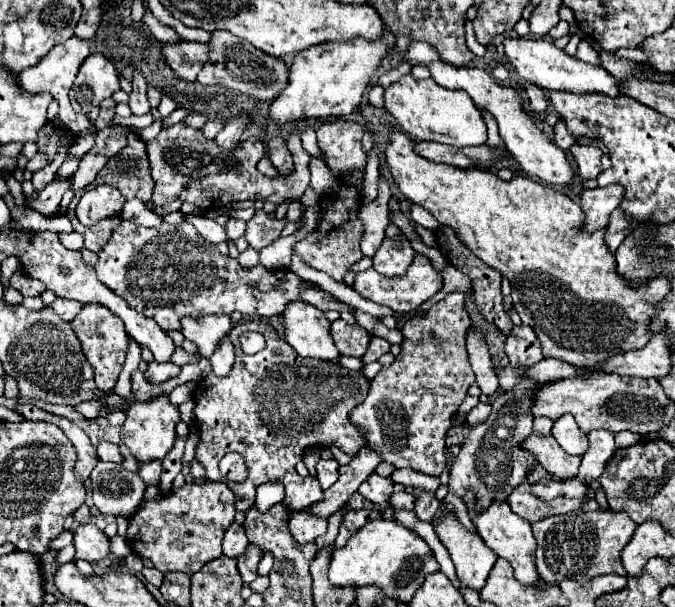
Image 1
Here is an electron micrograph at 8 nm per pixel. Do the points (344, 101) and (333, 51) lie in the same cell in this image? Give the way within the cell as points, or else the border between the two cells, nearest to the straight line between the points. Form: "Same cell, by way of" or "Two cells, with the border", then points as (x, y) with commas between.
Same cell, by way of (343, 78)

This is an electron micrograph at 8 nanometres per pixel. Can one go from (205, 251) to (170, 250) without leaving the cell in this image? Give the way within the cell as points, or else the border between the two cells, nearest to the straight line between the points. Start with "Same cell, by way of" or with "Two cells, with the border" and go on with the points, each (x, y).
Same cell, by way of (187, 257)

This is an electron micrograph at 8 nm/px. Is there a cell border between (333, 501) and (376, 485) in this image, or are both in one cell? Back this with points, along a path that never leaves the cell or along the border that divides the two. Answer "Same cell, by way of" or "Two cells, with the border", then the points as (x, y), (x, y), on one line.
Two cells, with the border (358, 491), (358, 488), (362, 485), (362, 482), (365, 482), (374, 473)

